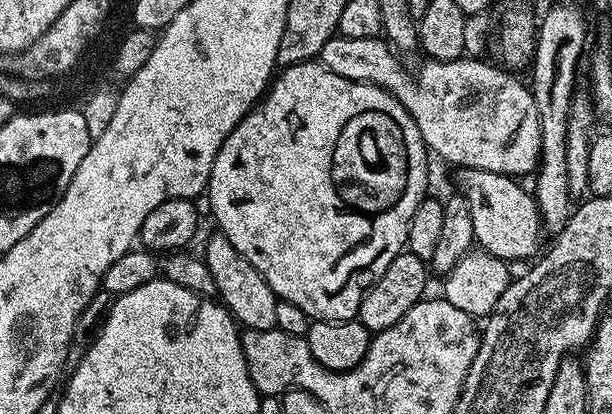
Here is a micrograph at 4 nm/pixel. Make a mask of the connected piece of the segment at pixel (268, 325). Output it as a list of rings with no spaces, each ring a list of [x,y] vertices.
[[[222,233],[214,234],[207,239],[205,258],[209,273],[213,273],[215,295],[230,311],[232,319],[240,328],[276,330],[277,297],[273,289],[269,289],[265,277],[261,277],[261,273],[257,273],[257,269],[253,269],[253,265],[249,265],[249,261],[245,261],[237,249],[233,249],[231,242]]]

